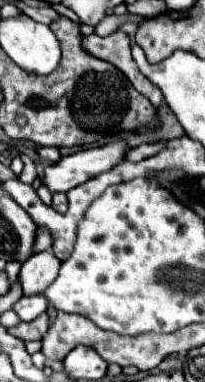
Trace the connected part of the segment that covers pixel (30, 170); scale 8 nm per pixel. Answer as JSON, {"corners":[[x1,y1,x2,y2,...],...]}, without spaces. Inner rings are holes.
{"corners":[[20,153,19,157,24,163,24,168,21,174,18,176,18,179,23,183,32,184,37,178,36,165,27,155,23,153]]}

